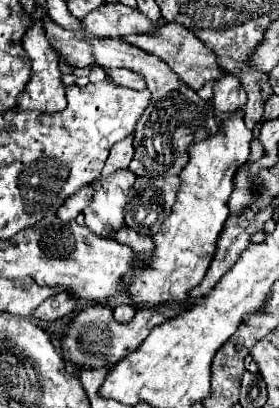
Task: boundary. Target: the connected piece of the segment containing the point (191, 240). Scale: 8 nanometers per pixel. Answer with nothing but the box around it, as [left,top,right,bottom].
[129,113,253,307]

